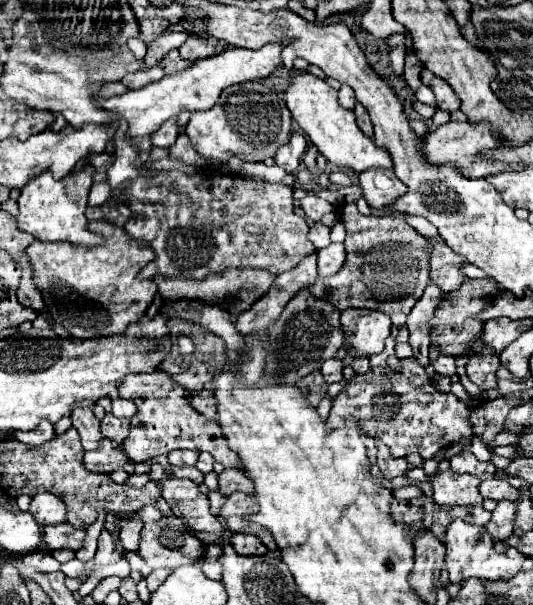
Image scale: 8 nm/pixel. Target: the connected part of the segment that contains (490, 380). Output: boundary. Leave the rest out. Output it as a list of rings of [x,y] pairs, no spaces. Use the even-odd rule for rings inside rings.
[[[476,338],[472,344],[470,362],[466,364],[466,374],[480,390],[492,390],[498,384],[496,370],[500,366],[500,360],[498,356],[492,356],[492,352],[484,352],[484,356],[476,356],[476,348],[480,348],[480,338]]]

